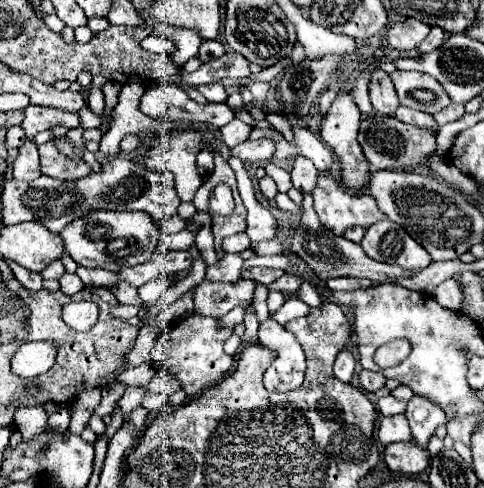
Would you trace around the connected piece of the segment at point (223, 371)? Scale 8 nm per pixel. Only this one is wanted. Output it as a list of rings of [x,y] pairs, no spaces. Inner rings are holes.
[[[244,306],[232,308],[222,318],[208,318],[208,316],[200,316],[200,314],[190,314],[176,328],[170,330],[166,348],[162,352],[158,352],[158,350],[154,352],[154,358],[152,358],[154,368],[168,370],[170,374],[174,374],[180,380],[186,396],[196,396],[204,388],[218,384],[220,380],[224,380],[224,376],[228,376],[228,372],[234,364],[234,356],[228,356],[224,352],[224,342],[232,336],[234,326],[240,324],[242,318],[244,318]],[[218,324],[222,324],[224,328],[220,330]],[[188,344],[192,344],[192,348],[188,348]]]

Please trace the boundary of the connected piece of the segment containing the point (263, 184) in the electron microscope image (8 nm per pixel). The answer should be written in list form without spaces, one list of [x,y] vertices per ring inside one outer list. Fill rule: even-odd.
[[[264,176],[264,178],[258,182],[258,188],[260,188],[260,192],[262,192],[262,196],[264,196],[266,200],[270,200],[270,198],[274,198],[274,196],[278,194],[276,182],[274,182],[270,176]]]

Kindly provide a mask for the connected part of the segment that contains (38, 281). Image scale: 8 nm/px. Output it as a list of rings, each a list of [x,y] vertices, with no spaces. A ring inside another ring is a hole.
[[[8,262],[8,266],[10,266],[10,270],[14,272],[16,280],[18,280],[24,288],[28,288],[30,292],[42,290],[42,276],[40,276],[40,274],[28,272],[26,268],[20,268],[20,264],[10,264],[10,262]]]

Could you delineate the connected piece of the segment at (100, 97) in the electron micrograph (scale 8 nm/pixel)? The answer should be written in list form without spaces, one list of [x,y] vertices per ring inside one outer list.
[[[92,86],[88,90],[88,106],[94,114],[102,114],[104,112],[104,92],[98,86]]]

